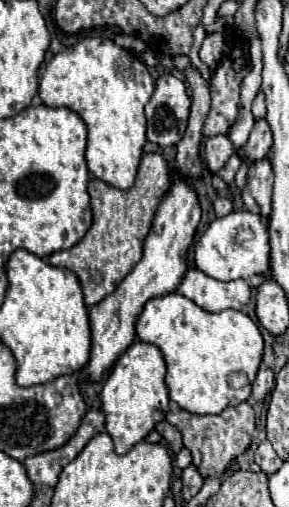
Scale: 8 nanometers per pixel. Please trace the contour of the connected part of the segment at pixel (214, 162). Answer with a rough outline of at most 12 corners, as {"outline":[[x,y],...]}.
{"outline":[[206,138],[206,164],[218,172],[234,154],[230,138]]}

